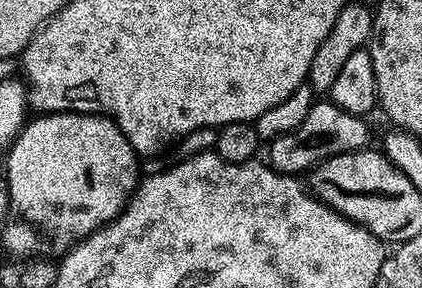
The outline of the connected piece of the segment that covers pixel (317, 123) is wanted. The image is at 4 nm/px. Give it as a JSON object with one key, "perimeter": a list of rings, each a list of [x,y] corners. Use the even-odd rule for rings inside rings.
{"perimeter":[[[332,100],[324,101],[314,101],[311,112],[307,112],[303,124],[299,124],[295,132],[287,132],[268,143],[267,162],[277,173],[301,176],[331,156],[364,150],[370,145],[369,126],[365,123],[368,121],[362,115],[347,112],[336,106]]]}

